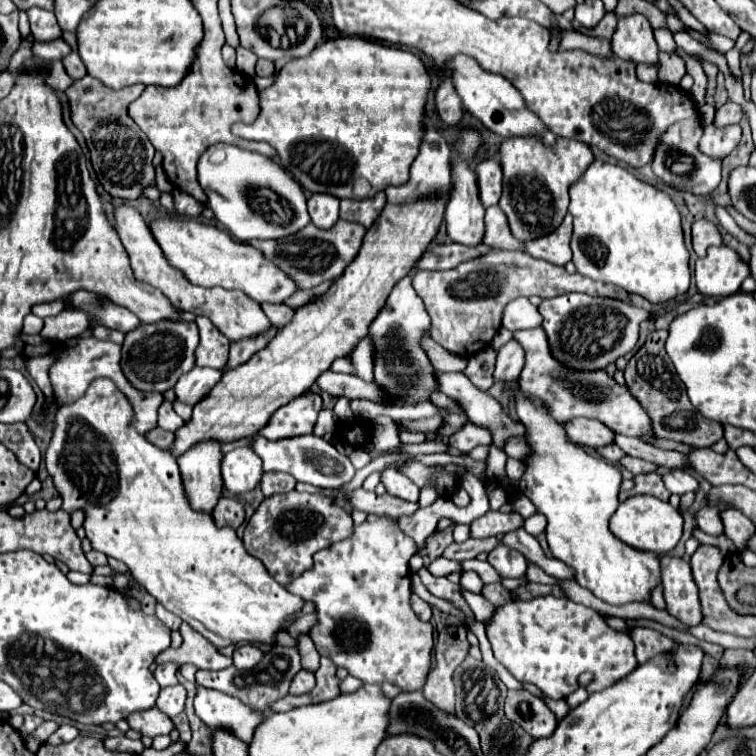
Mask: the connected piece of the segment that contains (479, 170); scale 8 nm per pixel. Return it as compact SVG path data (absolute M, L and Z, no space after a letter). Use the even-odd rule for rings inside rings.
M489 158L483 160L475 166L475 174L477 174L477 188L479 188L479 200L481 204L493 206L499 202L501 196L501 168L499 168L499 160L497 158Z

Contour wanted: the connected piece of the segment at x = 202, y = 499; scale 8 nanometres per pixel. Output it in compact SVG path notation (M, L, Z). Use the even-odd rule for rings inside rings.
M217 440L199 442L177 458L187 496L195 510L211 512L217 504L223 488L221 460L223 452Z

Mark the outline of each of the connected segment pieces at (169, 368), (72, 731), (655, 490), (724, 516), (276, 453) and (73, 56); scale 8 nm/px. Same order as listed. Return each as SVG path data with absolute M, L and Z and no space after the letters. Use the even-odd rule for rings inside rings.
M163 320L163 324L141 324L135 332L127 332L125 336L121 368L135 388L165 392L177 384L179 376L193 370L197 346L199 330L195 322L179 320L179 324L171 324Z
M59 726L59 730L49 738L49 744L65 744L71 742L75 736L79 734L79 730L75 726Z
M651 472L651 474L637 474L635 478L633 478L633 482L635 482L635 486L629 490L629 492L621 492L619 494L619 502L625 502L627 498L631 498L631 496L639 496L639 494L649 494L649 496L655 496L655 498L659 498L659 500L663 500L663 502L669 502L669 492L667 492L667 488L663 486L663 480L661 480L661 476L657 474L657 472Z
M723 510L719 516L723 520L725 534L737 544L739 550L745 550L743 540L747 540L747 536L751 536L751 532L755 532L753 522L747 516L743 516L739 510Z
M257 434L257 436L253 436L253 450L263 460L265 472L269 472L269 470L291 472L291 476L297 482L305 482L315 488L339 488L339 486L349 484L355 476L355 468L349 462L349 458L339 454L333 444L329 444L323 438L317 438L313 434L297 436L295 440L277 440L277 442L263 440L263 436Z
M71 52L69 56L65 56L65 58L63 58L63 66L65 66L65 72L67 72L73 80L85 76L85 68L83 68L83 62L79 60L77 52Z

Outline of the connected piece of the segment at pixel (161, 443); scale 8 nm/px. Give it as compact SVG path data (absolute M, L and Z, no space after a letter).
M153 428L149 434L145 434L149 440L153 440L153 444L157 448L163 448L163 450L169 450L173 440L175 440L175 434L173 432L167 432L167 430L161 430L161 428Z

